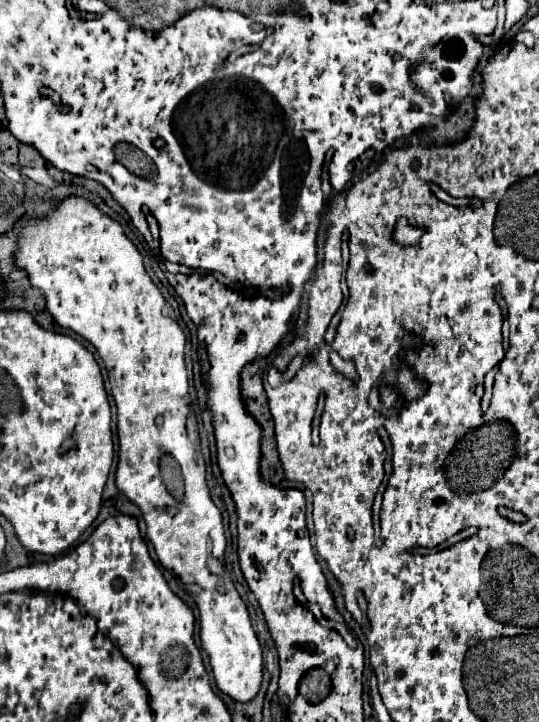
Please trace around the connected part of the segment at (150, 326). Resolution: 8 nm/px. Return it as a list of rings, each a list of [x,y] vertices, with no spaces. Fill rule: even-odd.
[[[68,197],[64,201],[58,203],[58,209],[48,215],[46,219],[42,221],[28,221],[26,227],[24,227],[24,233],[22,233],[22,239],[20,239],[20,249],[16,253],[16,265],[20,269],[26,269],[28,271],[28,277],[30,277],[30,283],[32,287],[40,289],[46,299],[48,299],[48,311],[52,313],[52,317],[56,319],[56,323],[64,329],[72,329],[74,333],[80,333],[80,337],[84,337],[86,341],[90,341],[96,349],[98,349],[98,355],[104,359],[104,365],[106,369],[110,371],[112,375],[112,395],[114,395],[114,401],[116,401],[116,409],[118,409],[118,437],[120,437],[120,449],[118,449],[118,471],[116,471],[116,485],[118,489],[132,501],[136,503],[142,513],[144,513],[144,521],[148,525],[146,529],[146,535],[148,539],[154,543],[154,549],[156,549],[156,555],[160,559],[160,563],[170,569],[174,575],[178,575],[182,579],[182,583],[186,585],[196,585],[196,593],[194,593],[194,601],[200,609],[200,639],[202,639],[202,647],[206,649],[208,657],[210,657],[210,665],[212,665],[212,671],[214,671],[214,677],[216,677],[216,685],[222,693],[230,695],[234,701],[240,701],[240,703],[248,703],[252,701],[258,691],[260,691],[260,685],[262,685],[262,677],[264,677],[264,665],[262,665],[262,647],[260,647],[260,641],[252,629],[252,623],[250,623],[250,615],[248,615],[248,609],[242,601],[242,597],[238,595],[236,587],[232,585],[232,579],[226,575],[226,571],[212,571],[210,565],[214,561],[224,561],[224,551],[226,551],[226,537],[224,537],[224,527],[222,527],[222,513],[220,509],[214,505],[212,501],[212,495],[210,495],[210,487],[206,483],[206,463],[204,463],[204,457],[202,457],[202,447],[200,447],[200,439],[198,437],[190,437],[188,435],[188,427],[186,427],[186,421],[188,421],[188,415],[194,414],[191,405],[192,398],[188,393],[188,371],[186,371],[186,363],[184,363],[184,347],[186,347],[186,335],[184,331],[180,329],[176,318],[174,316],[173,308],[166,302],[160,289],[152,283],[152,279],[146,275],[146,269],[142,265],[142,255],[138,253],[138,249],[134,247],[134,243],[124,235],[120,223],[116,223],[114,219],[102,215],[92,203],[88,203],[86,199],[82,197]],[[164,453],[170,453],[182,467],[182,473],[184,473],[184,481],[186,481],[186,495],[182,501],[176,501],[164,487],[162,479],[160,479],[160,457]]]

